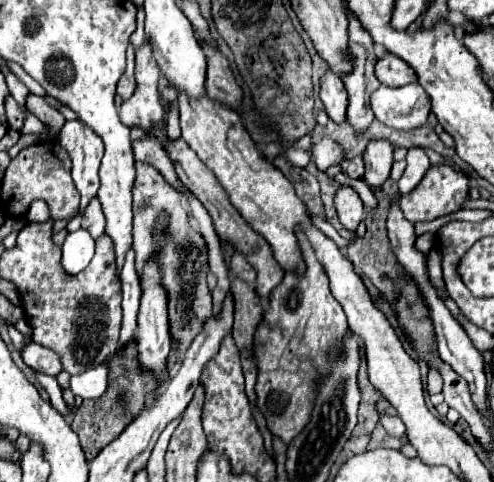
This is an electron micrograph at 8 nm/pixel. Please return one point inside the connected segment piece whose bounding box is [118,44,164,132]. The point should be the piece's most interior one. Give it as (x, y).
(145, 107)

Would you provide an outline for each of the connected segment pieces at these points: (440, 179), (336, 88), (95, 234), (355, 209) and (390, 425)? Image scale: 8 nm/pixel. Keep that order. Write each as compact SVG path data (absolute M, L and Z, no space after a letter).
M432 164L426 172L426 178L420 180L418 188L414 188L414 192L408 192L406 196L400 198L400 208L404 212L404 218L410 220L412 224L428 222L459 211L462 204L468 200L468 190L470 186L466 174L454 170L448 164Z
M326 72L320 78L320 100L328 112L328 116L342 124L346 120L346 108L348 108L348 96L342 80L334 72Z
M94 198L88 204L86 212L82 214L82 228L88 230L94 240L98 240L104 234L104 224L106 224L106 220L104 220L104 214L102 214L102 206L100 206L98 198Z
M342 186L338 192L336 192L336 212L338 212L338 218L342 222L342 226L350 232L354 232L358 228L358 224L362 222L364 218L364 210L362 210L362 200L360 196L356 194L354 188L350 186Z
M380 414L380 424L384 426L384 430L386 430L390 436L396 436L396 438L400 438L400 436L406 432L406 428L404 428L404 424L402 424L402 420L400 420L398 416Z

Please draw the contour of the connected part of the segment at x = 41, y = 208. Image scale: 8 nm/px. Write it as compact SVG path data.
M36 200L36 202L30 206L28 214L26 214L26 220L28 220L28 222L46 222L48 218L50 218L48 206L46 206L42 200Z

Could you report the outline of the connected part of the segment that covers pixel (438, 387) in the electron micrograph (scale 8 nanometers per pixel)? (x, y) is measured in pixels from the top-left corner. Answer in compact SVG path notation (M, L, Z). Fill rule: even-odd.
M438 370L428 372L428 394L438 394L442 392L442 376Z

